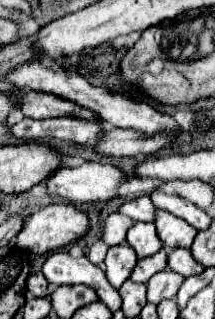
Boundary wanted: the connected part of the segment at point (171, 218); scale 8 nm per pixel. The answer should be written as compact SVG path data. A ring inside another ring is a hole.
M163 209L157 211L155 227L157 227L157 233L159 233L159 237L167 249L175 249L175 247L189 249L195 235L197 235L195 227L191 227L183 219L179 219L179 217L163 211Z

